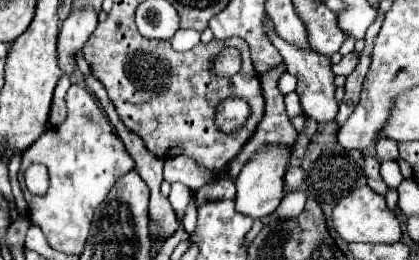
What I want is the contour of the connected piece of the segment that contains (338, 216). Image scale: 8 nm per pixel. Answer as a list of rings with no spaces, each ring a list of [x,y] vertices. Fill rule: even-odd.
[[[369,186],[357,188],[337,202],[337,206],[333,208],[333,224],[345,242],[393,244],[401,240],[401,226],[397,216],[387,208],[385,198],[381,194],[375,194]]]

